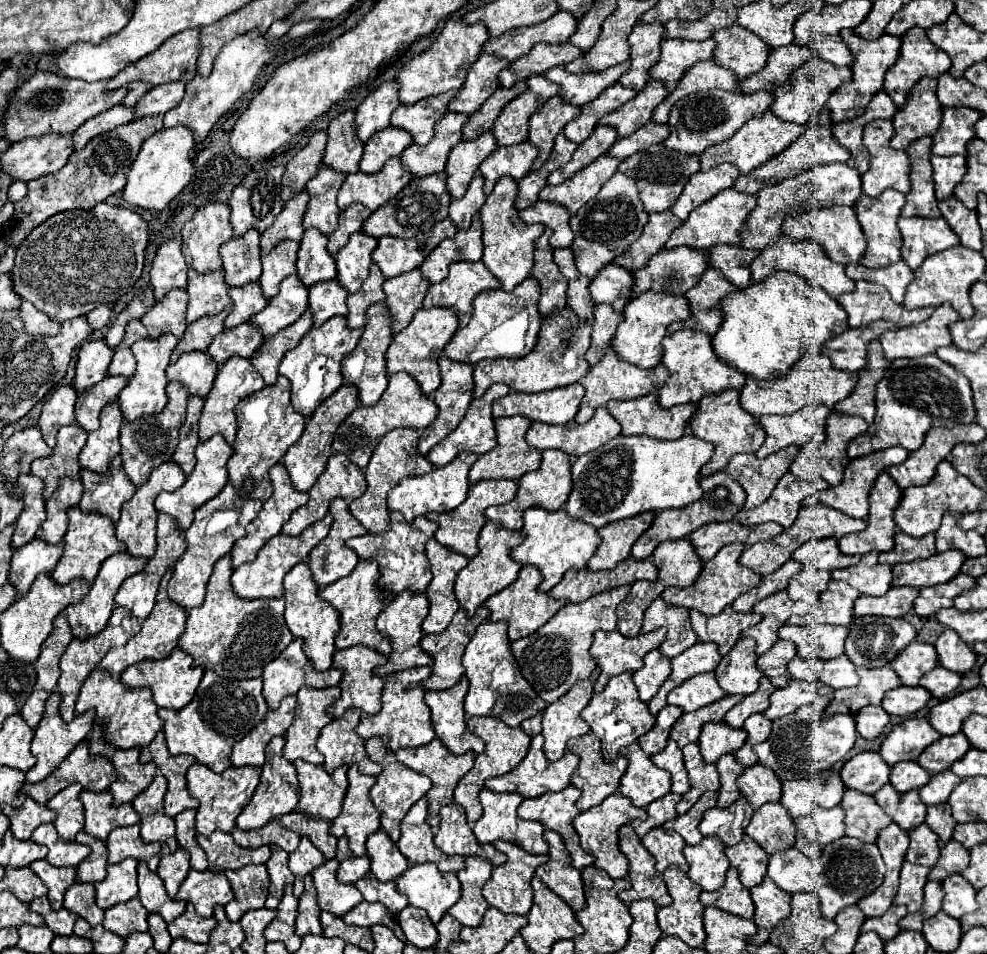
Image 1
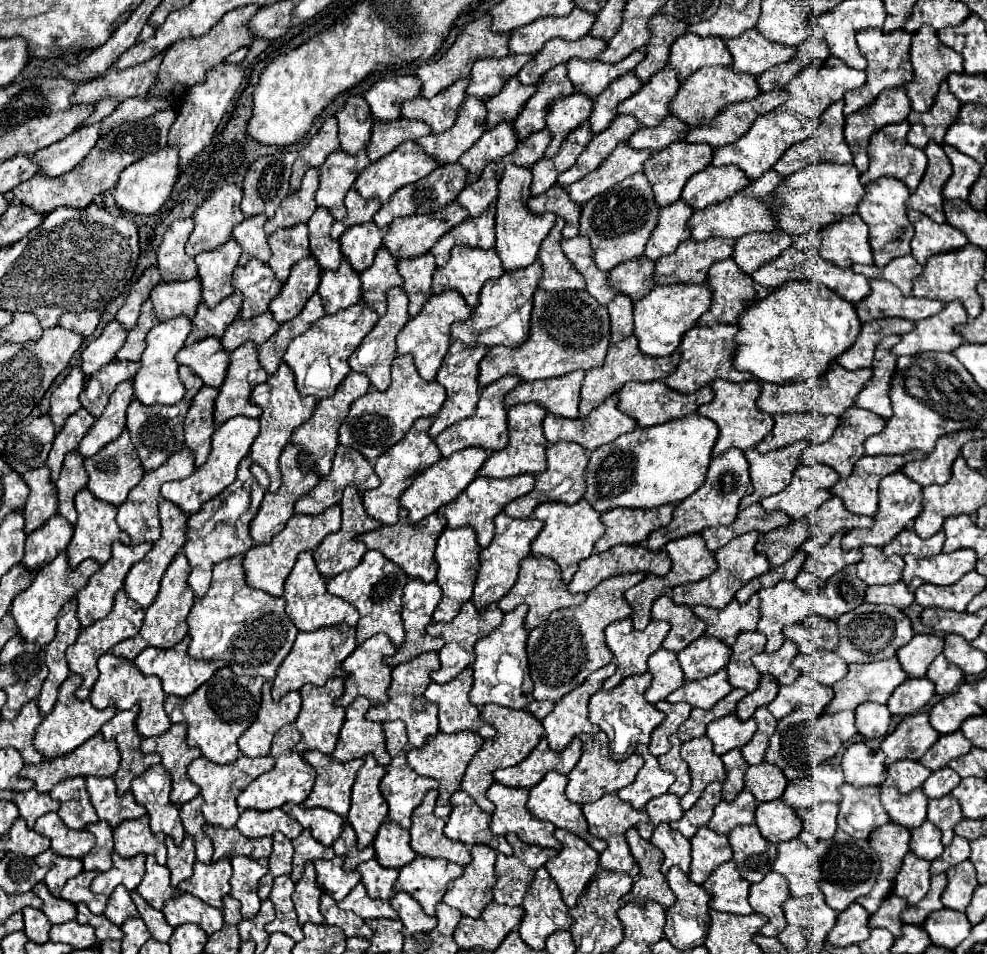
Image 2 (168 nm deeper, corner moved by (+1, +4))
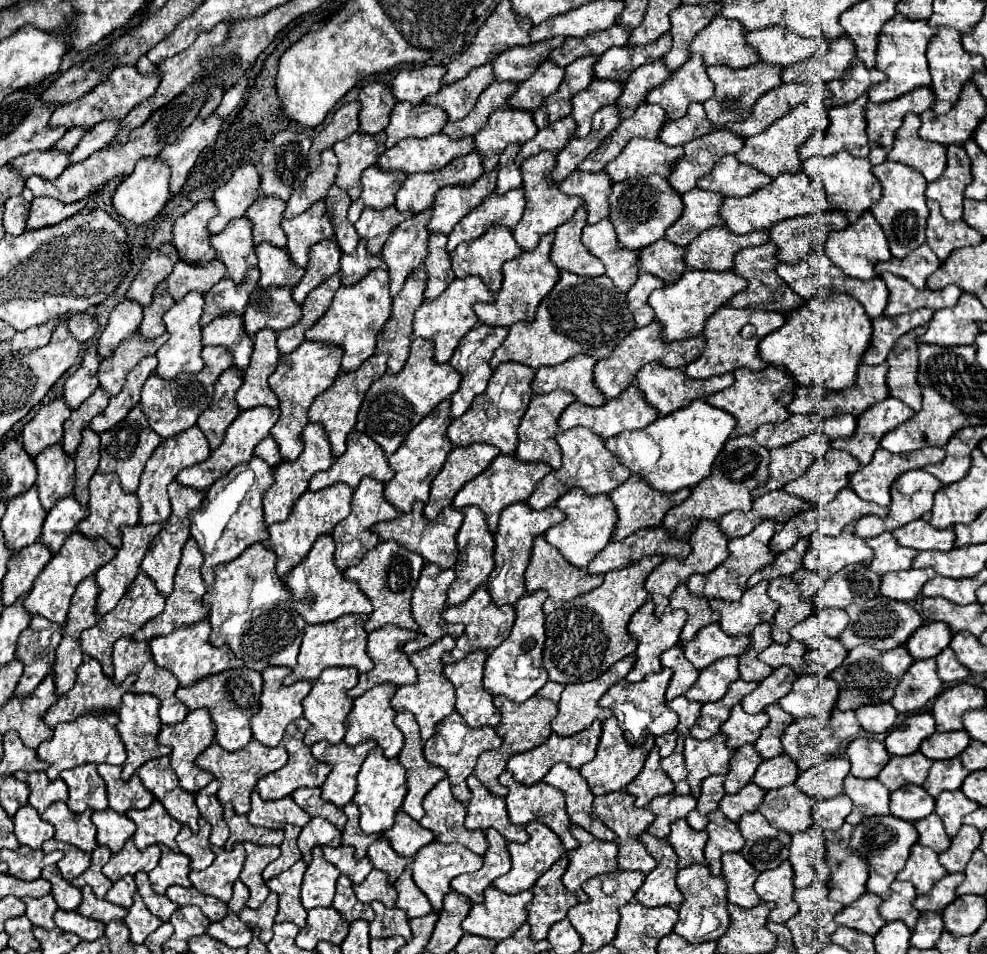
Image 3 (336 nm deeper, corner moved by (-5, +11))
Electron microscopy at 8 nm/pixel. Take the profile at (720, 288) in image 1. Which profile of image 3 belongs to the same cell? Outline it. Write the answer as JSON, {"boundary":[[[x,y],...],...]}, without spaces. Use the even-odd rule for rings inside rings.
{"boundary":[[[766,243],[760,247],[748,247],[744,251],[740,251],[740,255],[736,255],[736,265],[734,271],[740,273],[744,279],[748,279],[748,287],[746,291],[738,293],[736,297],[732,297],[732,301],[728,303],[730,307],[736,309],[746,309],[746,307],[762,307],[768,311],[780,311],[780,313],[790,313],[796,307],[804,305],[804,299],[800,299],[778,275],[776,275],[776,265],[780,263],[780,259],[776,257],[778,247],[774,243]]]}

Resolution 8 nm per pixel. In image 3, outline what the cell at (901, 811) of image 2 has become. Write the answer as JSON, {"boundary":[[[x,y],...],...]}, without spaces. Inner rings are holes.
{"boundary":[[[904,785],[890,795],[890,813],[904,821],[916,823],[928,817],[932,811],[934,797],[930,797],[920,785]]]}

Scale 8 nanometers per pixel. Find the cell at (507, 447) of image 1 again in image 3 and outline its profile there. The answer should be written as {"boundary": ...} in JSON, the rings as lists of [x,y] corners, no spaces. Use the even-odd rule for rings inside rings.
{"boundary":[[[552,391],[548,395],[534,395],[526,415],[520,421],[518,427],[518,449],[516,449],[516,457],[520,461],[544,461],[548,465],[552,465],[552,469],[558,469],[562,465],[562,453],[560,447],[556,443],[556,433],[558,433],[558,417],[560,413],[566,409],[566,405],[570,405],[572,401],[576,401],[576,397],[568,391]]]}

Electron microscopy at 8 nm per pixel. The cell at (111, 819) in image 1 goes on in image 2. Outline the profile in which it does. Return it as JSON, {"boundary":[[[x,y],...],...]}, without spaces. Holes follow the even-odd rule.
{"boundary":[[[86,778],[86,788],[92,800],[92,806],[100,820],[108,822],[112,828],[116,828],[118,822],[124,820],[136,820],[146,814],[146,810],[136,804],[132,792],[126,792],[124,796],[116,796],[116,786],[112,778]]]}

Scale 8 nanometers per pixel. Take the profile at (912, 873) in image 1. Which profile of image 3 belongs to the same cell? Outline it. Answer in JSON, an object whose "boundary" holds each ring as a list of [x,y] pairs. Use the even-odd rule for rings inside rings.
{"boundary":[[[916,843],[910,849],[906,867],[898,873],[900,881],[910,881],[916,887],[918,895],[926,895],[936,881],[940,881],[948,871],[938,863],[938,853]]]}

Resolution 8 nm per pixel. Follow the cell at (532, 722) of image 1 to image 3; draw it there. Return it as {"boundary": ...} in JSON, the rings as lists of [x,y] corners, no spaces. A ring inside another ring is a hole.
{"boundary":[[[548,681],[546,685],[544,685],[544,689],[540,689],[540,697],[546,697],[546,699],[550,699],[550,701],[554,701],[554,703],[558,703],[558,699],[560,699],[560,693],[562,693],[562,685],[560,683],[554,683],[554,681]]]}

